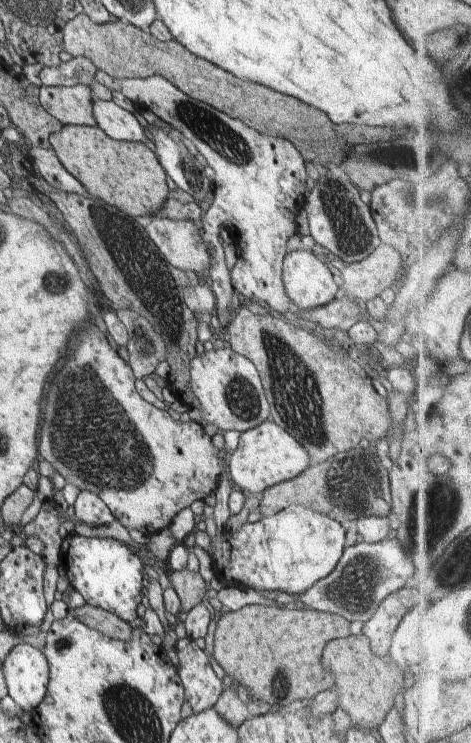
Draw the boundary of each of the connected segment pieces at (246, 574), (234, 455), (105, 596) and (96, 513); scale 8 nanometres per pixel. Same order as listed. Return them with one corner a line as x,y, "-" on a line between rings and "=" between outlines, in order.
292,504
272,516
244,524
235,534
227,530
211,538
206,531
196,529
194,533
195,544
211,556
214,574
224,586
252,588
259,593
282,590
302,594
336,568
345,549
346,531
347,527
333,517
=
270,418
260,426
241,433
238,447
230,452
226,462
228,478
233,487
252,492
253,495
300,476
311,465
306,448
=
68,534
61,542
61,560
67,570
69,584
80,592
89,605
112,612
120,620
127,623
136,620
136,608
138,608
138,604
142,602
142,598
146,594
146,580
149,576
144,570
146,564
140,560
131,547
113,538
=
90,490
80,491
73,506
79,520
90,527
108,526
115,520
102,498

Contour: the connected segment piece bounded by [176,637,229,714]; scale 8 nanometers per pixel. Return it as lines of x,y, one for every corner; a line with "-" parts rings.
178,639
176,651
180,660
178,676
193,714
212,708
224,692
224,685
229,684
228,680
220,680
216,676
208,656
194,639

